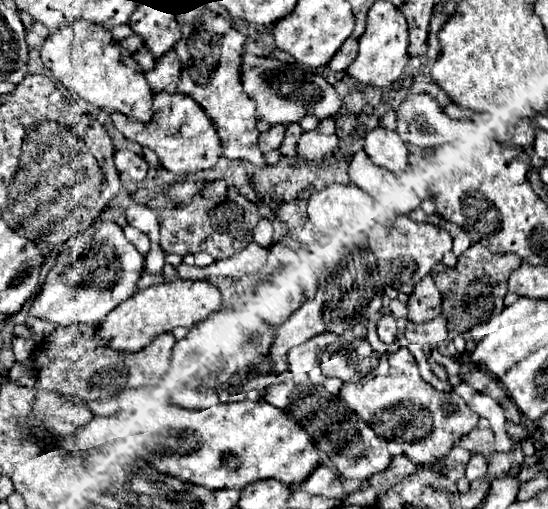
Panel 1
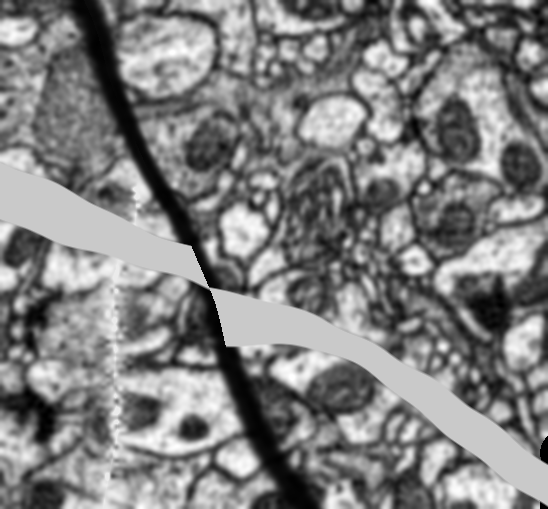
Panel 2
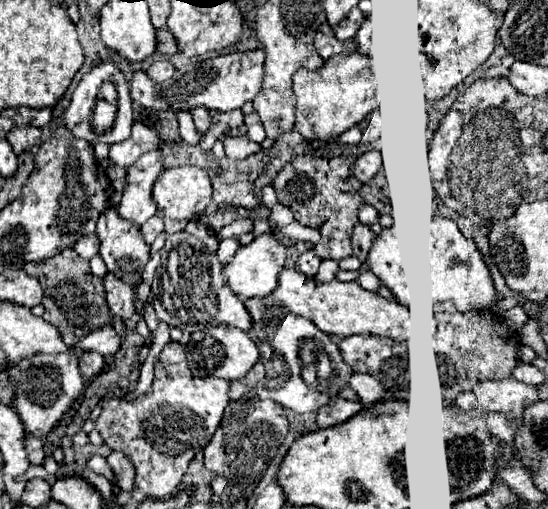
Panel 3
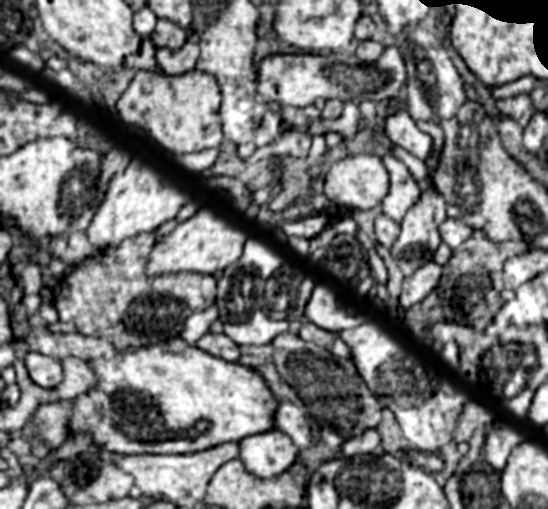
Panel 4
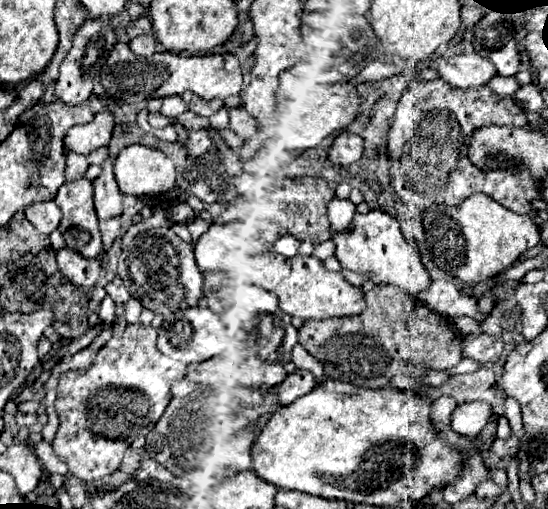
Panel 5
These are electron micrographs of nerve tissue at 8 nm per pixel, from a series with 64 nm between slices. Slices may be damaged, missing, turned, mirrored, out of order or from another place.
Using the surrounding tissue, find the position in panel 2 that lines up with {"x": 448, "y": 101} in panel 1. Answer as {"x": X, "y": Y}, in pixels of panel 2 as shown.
{"x": 446, "y": 2}

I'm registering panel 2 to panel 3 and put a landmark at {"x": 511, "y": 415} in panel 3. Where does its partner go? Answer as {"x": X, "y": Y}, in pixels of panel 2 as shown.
{"x": 47, "y": 392}

